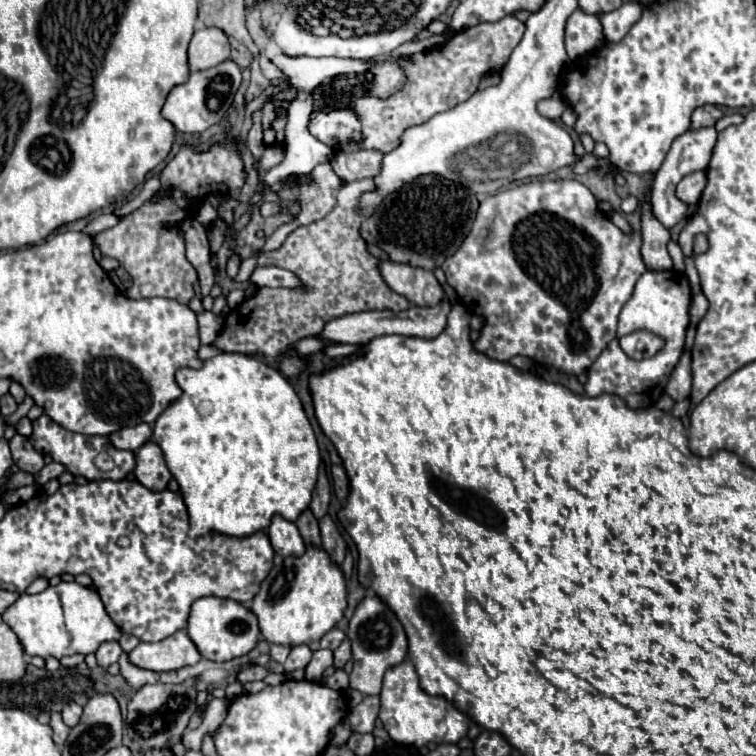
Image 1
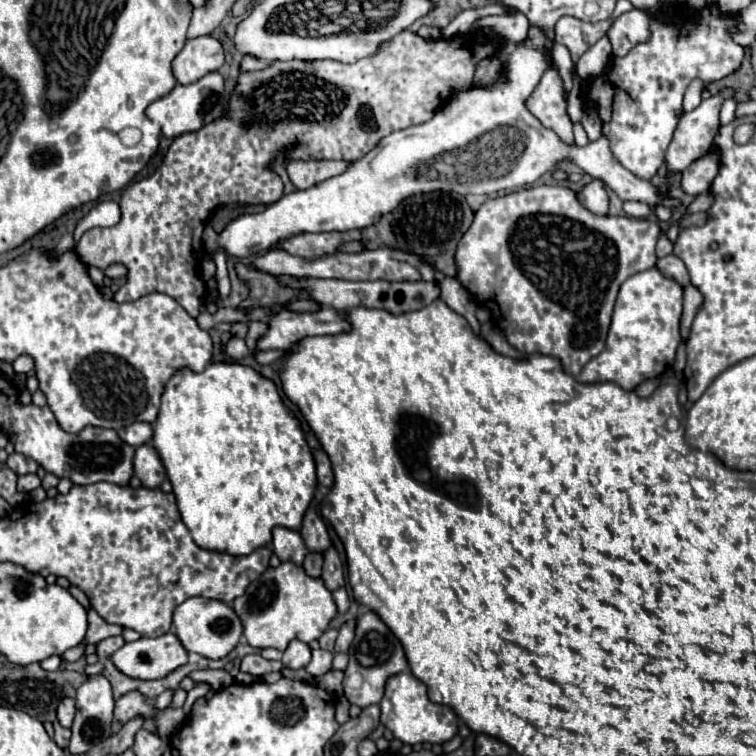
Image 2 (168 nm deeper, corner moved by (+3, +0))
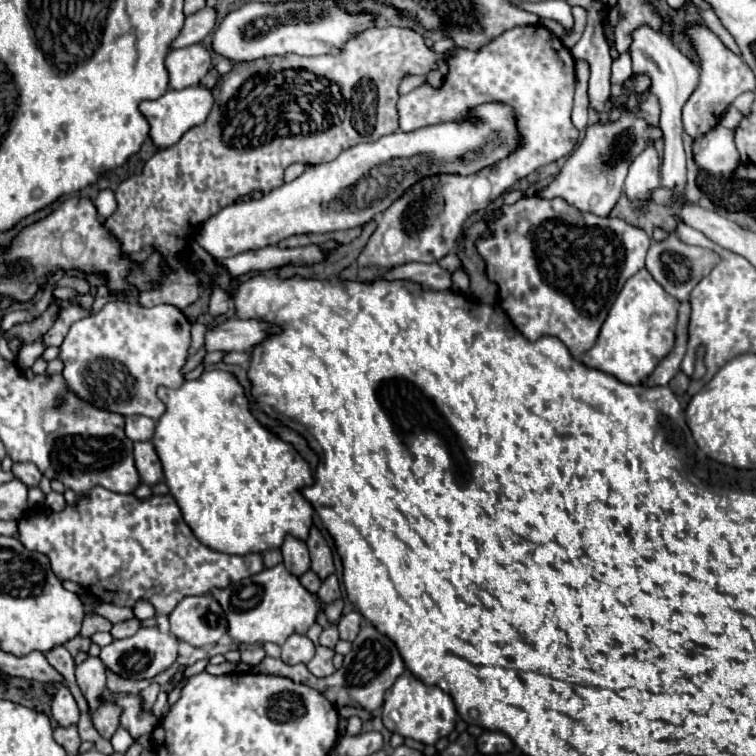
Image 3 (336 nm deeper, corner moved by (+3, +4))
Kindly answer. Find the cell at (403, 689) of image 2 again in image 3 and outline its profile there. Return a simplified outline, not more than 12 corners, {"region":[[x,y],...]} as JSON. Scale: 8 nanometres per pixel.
{"region":[[402,675],[386,691],[384,727],[424,745],[454,729],[442,689]]}

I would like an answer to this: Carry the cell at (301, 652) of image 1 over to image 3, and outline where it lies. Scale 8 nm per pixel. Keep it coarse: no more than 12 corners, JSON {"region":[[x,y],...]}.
{"region":[[290,635],[282,645],[282,661],[308,663],[314,643],[306,635]]}

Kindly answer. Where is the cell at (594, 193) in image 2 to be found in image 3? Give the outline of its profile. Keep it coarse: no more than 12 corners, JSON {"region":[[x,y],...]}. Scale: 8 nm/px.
{"region":[[624,111],[596,123],[536,191],[608,217],[630,161],[662,129]]}

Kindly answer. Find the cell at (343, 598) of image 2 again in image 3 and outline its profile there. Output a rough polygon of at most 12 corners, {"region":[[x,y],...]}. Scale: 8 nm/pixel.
{"region":[[336,600],[324,609],[329,622],[342,615],[344,603]]}

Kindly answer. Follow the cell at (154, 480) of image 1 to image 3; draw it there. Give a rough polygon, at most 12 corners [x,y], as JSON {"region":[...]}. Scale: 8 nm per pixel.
{"region":[[150,441],[134,443],[142,483],[162,481],[162,465]]}

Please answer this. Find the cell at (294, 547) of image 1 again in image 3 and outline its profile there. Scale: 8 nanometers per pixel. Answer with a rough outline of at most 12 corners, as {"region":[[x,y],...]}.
{"region":[[288,535],[282,545],[286,569],[302,577],[310,569],[304,541]]}

